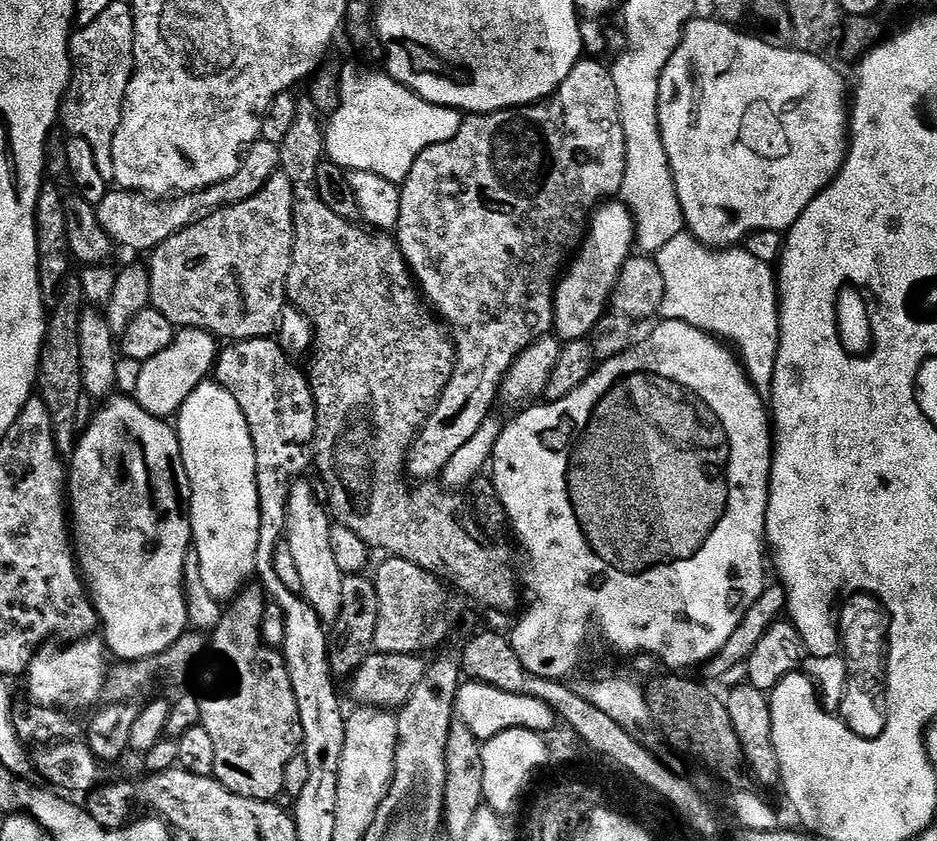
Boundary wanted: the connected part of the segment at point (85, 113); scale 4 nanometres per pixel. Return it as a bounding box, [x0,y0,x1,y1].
[60,2,136,182]

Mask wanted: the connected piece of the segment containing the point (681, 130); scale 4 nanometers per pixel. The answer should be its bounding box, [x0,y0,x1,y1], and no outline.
[659,18,850,250]

